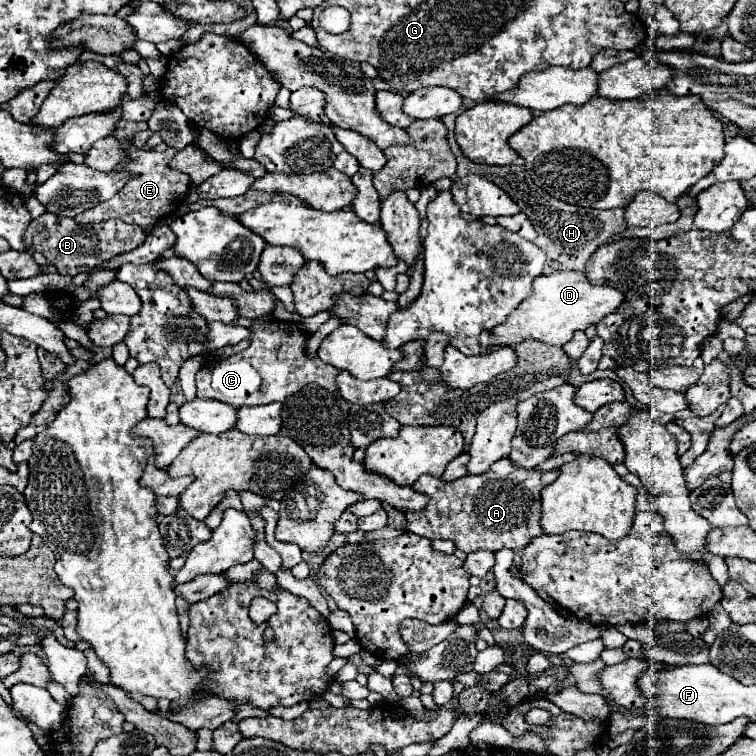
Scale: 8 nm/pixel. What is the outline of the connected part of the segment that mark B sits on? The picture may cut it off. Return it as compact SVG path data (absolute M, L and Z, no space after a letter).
M50 212L40 218L34 218L28 230L24 232L28 252L34 252L34 250L42 252L48 258L48 262L56 266L60 274L70 274L70 276L76 276L88 268L96 268L118 254L134 250L136 246L140 246L140 242L144 242L146 236L148 236L146 230L120 220L104 220L98 224L78 224L74 218L60 218Z

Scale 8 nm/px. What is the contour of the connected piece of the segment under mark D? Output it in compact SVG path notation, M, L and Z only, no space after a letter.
M556 270L548 276L536 276L532 288L534 294L526 298L512 314L508 314L506 324L492 330L492 346L516 346L526 338L562 346L576 330L586 330L590 324L598 324L624 302L624 294L620 290L612 286L594 286L588 276L578 270Z

